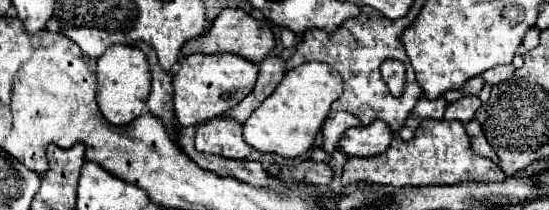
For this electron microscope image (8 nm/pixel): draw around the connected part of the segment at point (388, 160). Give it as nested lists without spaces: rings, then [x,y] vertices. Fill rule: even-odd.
[[[425,119],[421,125],[425,129],[419,129],[411,141],[399,139],[399,135],[393,137],[391,145],[387,151],[373,155],[373,157],[351,157],[347,159],[343,167],[343,185],[353,185],[353,183],[371,183],[371,185],[391,185],[391,187],[423,187],[423,185],[457,185],[465,181],[475,181],[475,183],[489,183],[489,181],[503,181],[507,175],[487,157],[481,157],[479,153],[473,151],[469,143],[469,135],[465,133],[465,127],[461,121],[435,121],[435,119]]]

